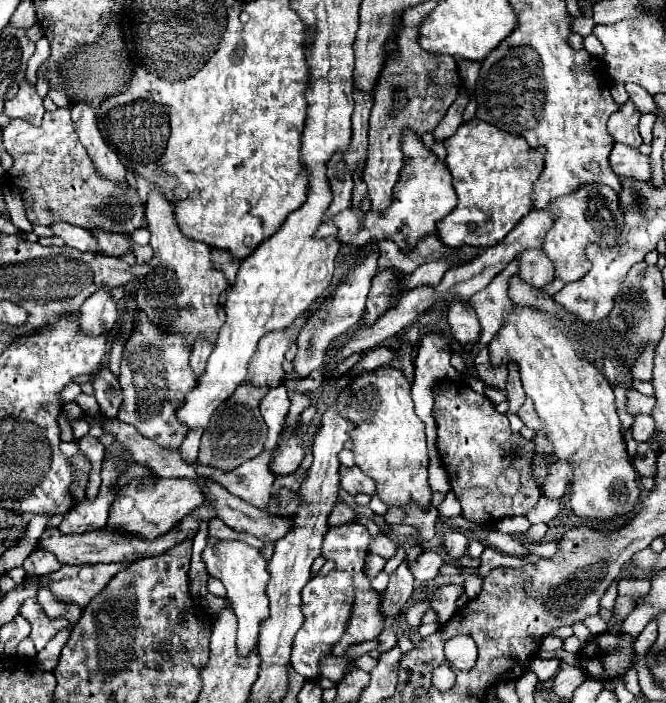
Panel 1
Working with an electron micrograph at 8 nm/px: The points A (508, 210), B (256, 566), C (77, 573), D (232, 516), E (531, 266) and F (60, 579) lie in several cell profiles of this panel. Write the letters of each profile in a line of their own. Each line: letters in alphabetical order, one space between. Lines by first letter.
A
B
C F
D
E

